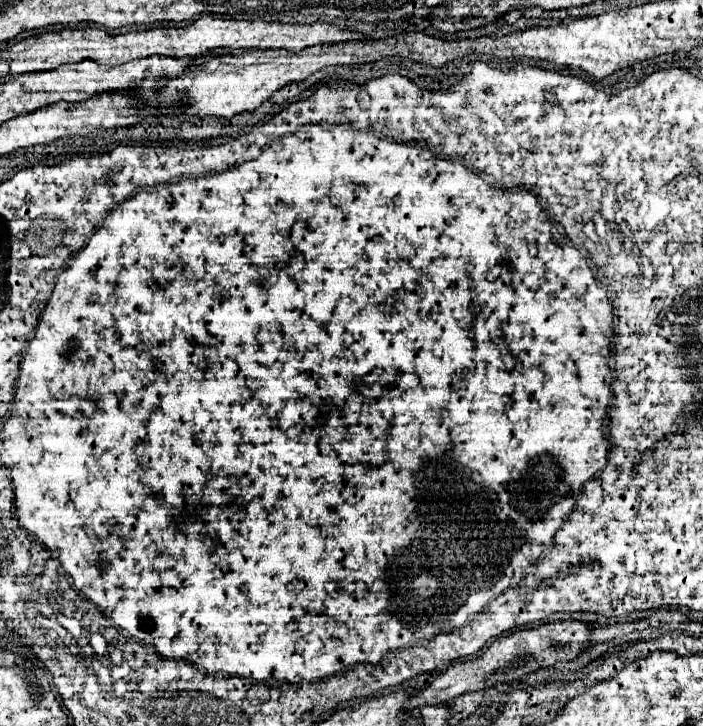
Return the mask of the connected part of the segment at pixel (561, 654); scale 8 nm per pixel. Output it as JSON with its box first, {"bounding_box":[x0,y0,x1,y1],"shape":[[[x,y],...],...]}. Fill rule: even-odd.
{"bounding_box":[404,622,590,710],"shape":[[[550,622],[550,624],[540,624],[536,628],[530,630],[520,630],[514,632],[510,636],[504,636],[500,640],[496,640],[486,652],[484,656],[476,656],[458,664],[448,666],[446,672],[442,672],[432,684],[428,684],[428,688],[420,690],[418,694],[414,694],[404,710],[412,710],[418,706],[436,706],[436,704],[444,704],[450,702],[452,698],[458,698],[466,692],[476,692],[476,690],[484,690],[484,688],[492,688],[500,682],[512,682],[518,680],[538,668],[546,668],[552,666],[556,662],[562,660],[574,660],[574,656],[578,656],[582,652],[582,644],[588,642],[590,636],[590,626],[584,622]]]}

